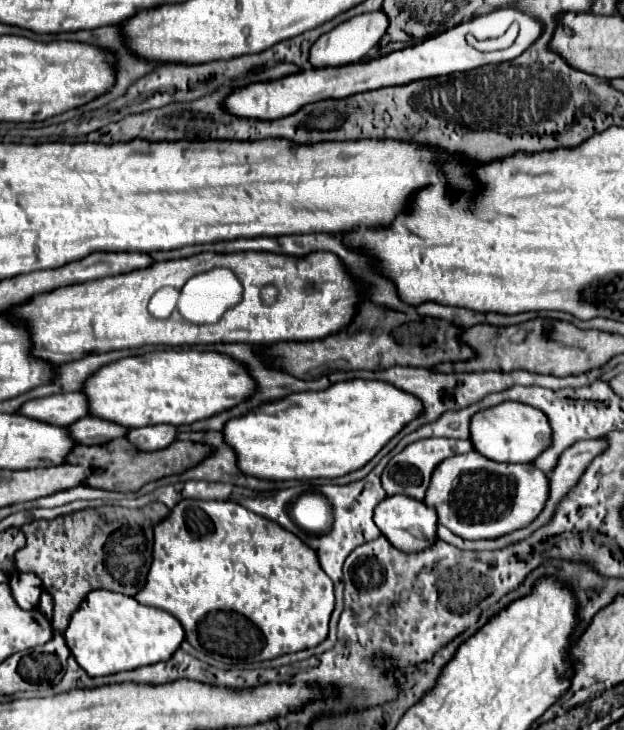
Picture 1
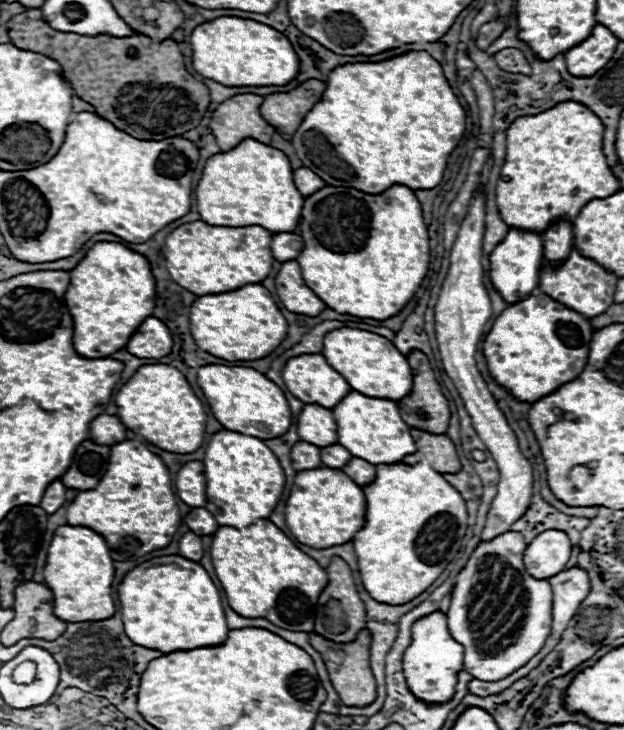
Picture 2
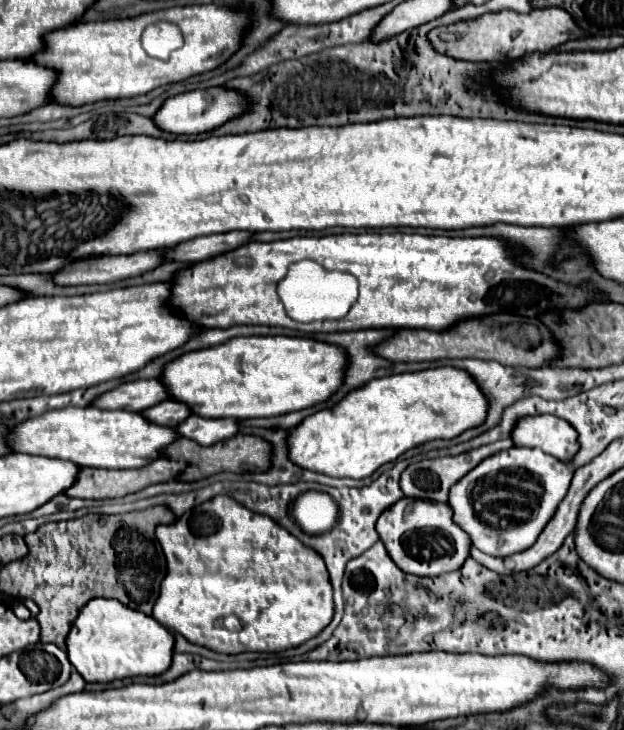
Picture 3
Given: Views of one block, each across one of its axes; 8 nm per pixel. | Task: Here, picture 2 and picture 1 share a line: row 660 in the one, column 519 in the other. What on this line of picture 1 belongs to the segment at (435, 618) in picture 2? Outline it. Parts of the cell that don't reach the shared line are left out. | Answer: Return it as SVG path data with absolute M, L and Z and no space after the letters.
M502 402L470 418L470 442L478 454L494 462L530 462L550 442L550 424L546 416L532 406Z

